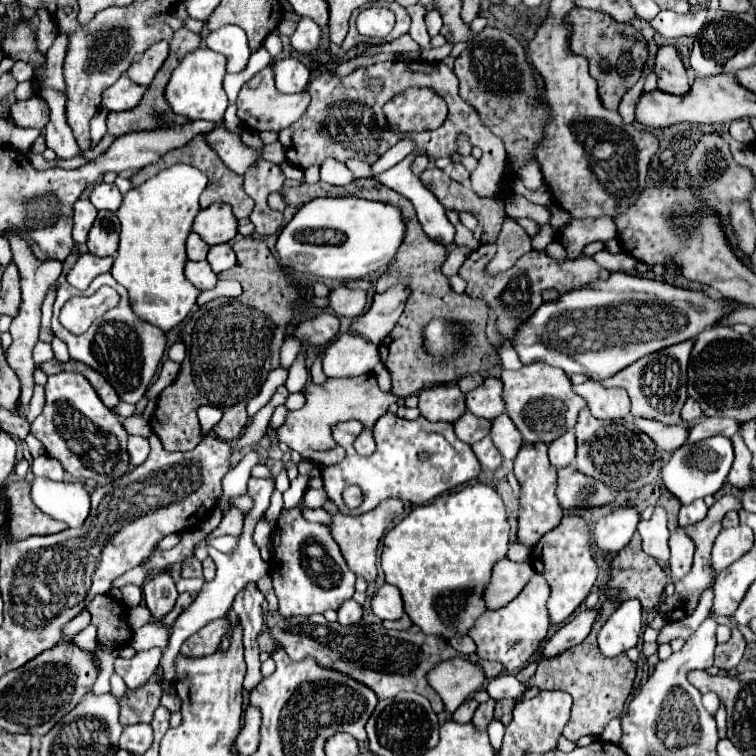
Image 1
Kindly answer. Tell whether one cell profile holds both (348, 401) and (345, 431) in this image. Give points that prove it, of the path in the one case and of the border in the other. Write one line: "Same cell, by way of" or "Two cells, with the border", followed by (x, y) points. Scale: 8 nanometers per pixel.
Two cells, with the border (346, 451), (332, 436), (333, 427), (340, 422), (357, 420), (363, 424), (363, 430), (354, 442), (355, 449)

